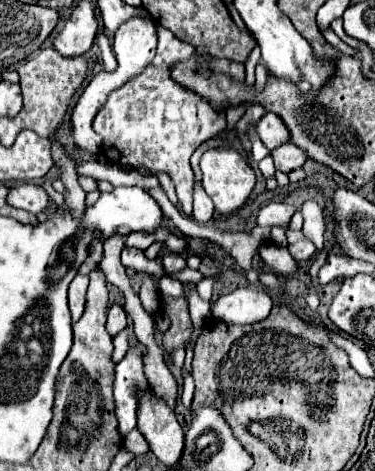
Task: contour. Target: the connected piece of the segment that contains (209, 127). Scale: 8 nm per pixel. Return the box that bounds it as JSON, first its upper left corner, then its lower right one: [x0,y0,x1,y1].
[93,26,245,216]

